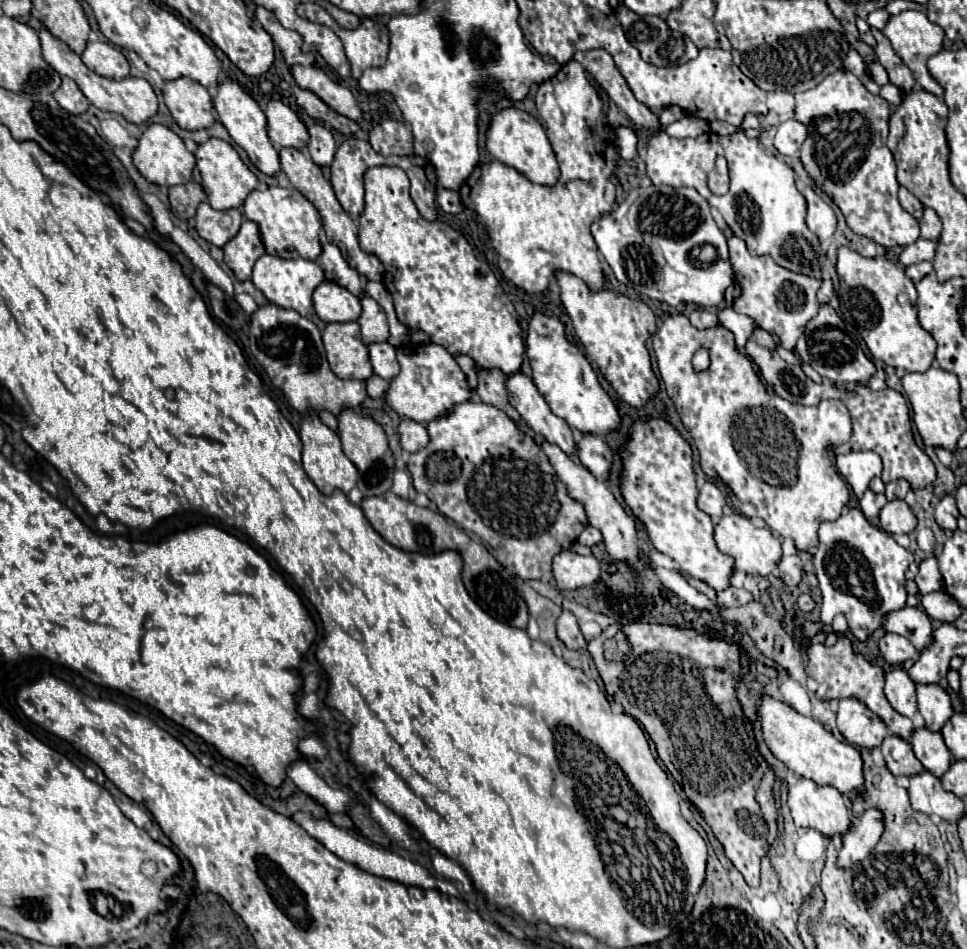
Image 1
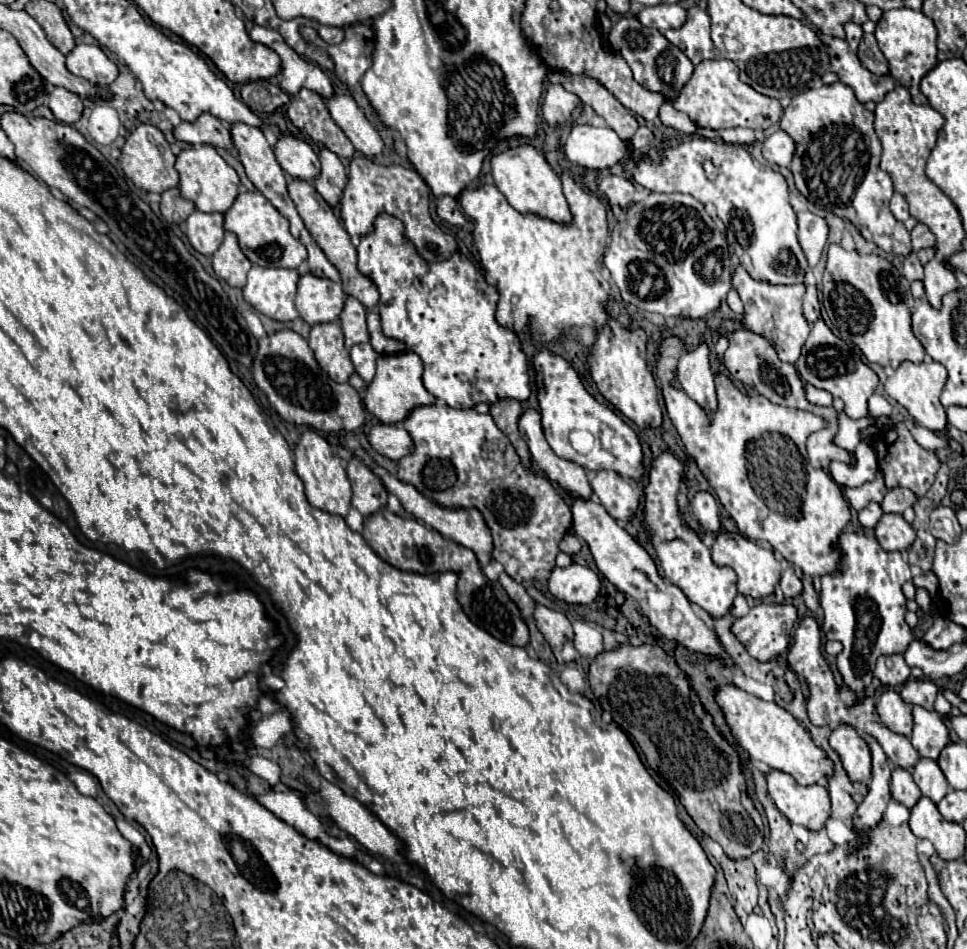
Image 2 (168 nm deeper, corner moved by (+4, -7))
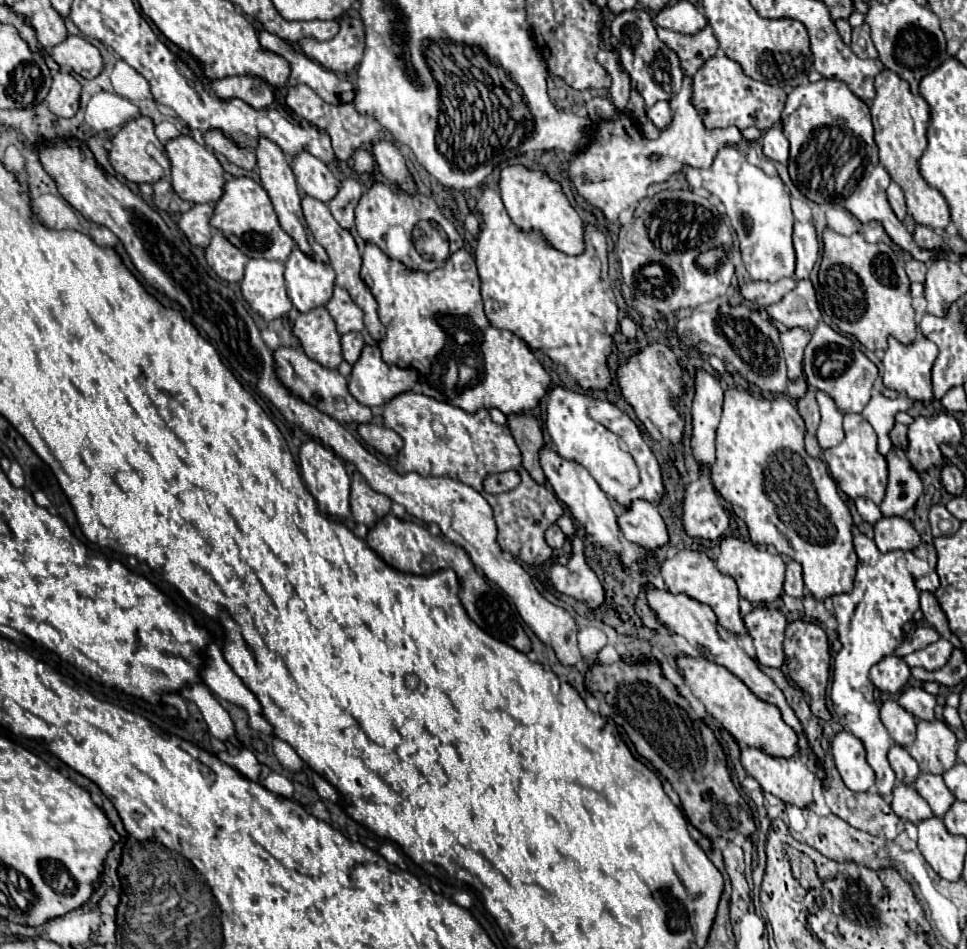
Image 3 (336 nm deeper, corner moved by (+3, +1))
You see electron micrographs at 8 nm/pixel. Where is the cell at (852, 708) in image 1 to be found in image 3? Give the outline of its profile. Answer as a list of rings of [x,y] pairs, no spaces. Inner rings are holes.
[[[839,731],[833,741],[833,759],[843,783],[855,791],[863,793],[875,785],[875,771],[865,759],[863,743],[849,731]]]

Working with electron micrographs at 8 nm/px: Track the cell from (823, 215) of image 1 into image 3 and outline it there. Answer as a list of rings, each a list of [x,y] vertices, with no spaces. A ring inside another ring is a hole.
[[[795,223],[793,231],[793,247],[797,255],[797,267],[795,267],[795,281],[807,279],[817,257],[819,257],[819,241],[813,223]]]

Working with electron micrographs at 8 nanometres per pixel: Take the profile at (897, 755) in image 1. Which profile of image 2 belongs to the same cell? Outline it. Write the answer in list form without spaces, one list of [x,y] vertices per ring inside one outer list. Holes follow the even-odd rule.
[[[898,767],[892,769],[890,791],[892,791],[892,797],[898,799],[908,809],[922,797],[918,785],[914,785],[914,779],[912,779],[910,771],[908,769],[898,769]]]

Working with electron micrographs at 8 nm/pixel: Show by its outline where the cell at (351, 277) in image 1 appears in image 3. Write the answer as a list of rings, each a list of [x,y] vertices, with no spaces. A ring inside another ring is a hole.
[[[261,139],[259,141],[259,147],[257,147],[257,167],[259,167],[259,177],[261,177],[261,185],[263,189],[267,191],[271,203],[273,203],[273,209],[277,213],[277,219],[279,219],[279,225],[281,229],[293,237],[293,241],[297,243],[297,247],[307,253],[309,257],[315,255],[315,249],[311,247],[311,241],[309,241],[309,235],[307,235],[307,227],[303,223],[303,217],[301,217],[301,193],[299,193],[299,187],[297,187],[297,181],[295,181],[295,175],[293,175],[293,169],[287,161],[287,157],[283,155],[283,151],[271,143],[269,139]]]

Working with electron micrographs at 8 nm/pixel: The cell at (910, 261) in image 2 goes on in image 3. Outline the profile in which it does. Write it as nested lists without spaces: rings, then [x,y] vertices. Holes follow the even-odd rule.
[[[911,259],[907,265],[905,265],[905,271],[907,271],[907,277],[909,281],[917,281],[917,283],[925,283],[925,273],[927,273],[927,265],[923,261],[915,261]]]

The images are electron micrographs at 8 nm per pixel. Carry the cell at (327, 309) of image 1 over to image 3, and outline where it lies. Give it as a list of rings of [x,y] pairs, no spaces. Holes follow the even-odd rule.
[[[299,247],[285,261],[285,287],[291,303],[301,311],[323,307],[333,293],[335,271],[329,263],[319,263],[307,257]]]

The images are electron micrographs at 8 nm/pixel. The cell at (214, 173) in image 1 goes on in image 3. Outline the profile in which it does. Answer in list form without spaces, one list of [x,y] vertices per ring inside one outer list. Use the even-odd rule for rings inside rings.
[[[179,135],[165,145],[167,157],[171,161],[171,185],[173,191],[189,203],[215,203],[223,195],[223,169],[213,155],[213,151],[199,145],[191,135]]]

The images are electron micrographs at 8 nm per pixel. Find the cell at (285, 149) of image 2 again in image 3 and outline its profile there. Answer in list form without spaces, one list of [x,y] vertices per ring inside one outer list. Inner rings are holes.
[[[303,151],[291,159],[291,165],[297,183],[305,195],[329,203],[339,191],[339,179],[335,179],[331,169],[317,157]]]

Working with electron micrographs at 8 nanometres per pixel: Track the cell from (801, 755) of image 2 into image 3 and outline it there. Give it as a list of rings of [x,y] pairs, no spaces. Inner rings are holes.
[[[679,655],[677,667],[679,667],[679,675],[683,677],[691,693],[705,705],[709,715],[715,717],[733,735],[733,739],[739,745],[745,743],[749,747],[759,747],[771,753],[773,757],[791,757],[797,753],[797,735],[781,719],[779,709],[771,703],[757,699],[749,691],[749,687],[741,679],[737,679],[731,671],[703,657],[689,657],[689,655]]]

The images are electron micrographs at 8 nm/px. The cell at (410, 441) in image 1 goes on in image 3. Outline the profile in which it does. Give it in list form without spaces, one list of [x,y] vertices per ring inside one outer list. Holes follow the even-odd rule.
[[[367,423],[367,425],[359,425],[359,435],[361,439],[371,445],[373,449],[377,449],[379,453],[383,453],[385,457],[391,457],[391,455],[397,455],[399,449],[403,447],[403,439],[387,429],[385,425],[373,425],[373,423]]]

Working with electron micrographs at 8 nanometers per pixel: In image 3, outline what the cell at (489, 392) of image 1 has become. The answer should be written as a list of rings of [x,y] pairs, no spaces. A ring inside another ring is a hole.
[[[519,413],[519,415],[509,415],[509,429],[517,441],[517,447],[521,449],[523,455],[523,467],[529,471],[529,475],[539,483],[545,485],[547,479],[543,475],[543,469],[539,465],[539,449],[543,449],[545,439],[541,433],[539,423],[531,413]]]

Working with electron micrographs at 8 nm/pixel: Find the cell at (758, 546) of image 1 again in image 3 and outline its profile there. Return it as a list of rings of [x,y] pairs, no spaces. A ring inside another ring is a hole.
[[[727,537],[721,541],[721,555],[717,557],[715,565],[721,573],[735,579],[737,589],[739,589],[739,597],[743,597],[751,603],[767,603],[769,605],[783,595],[785,563],[783,563],[781,555],[773,555],[765,547]]]

